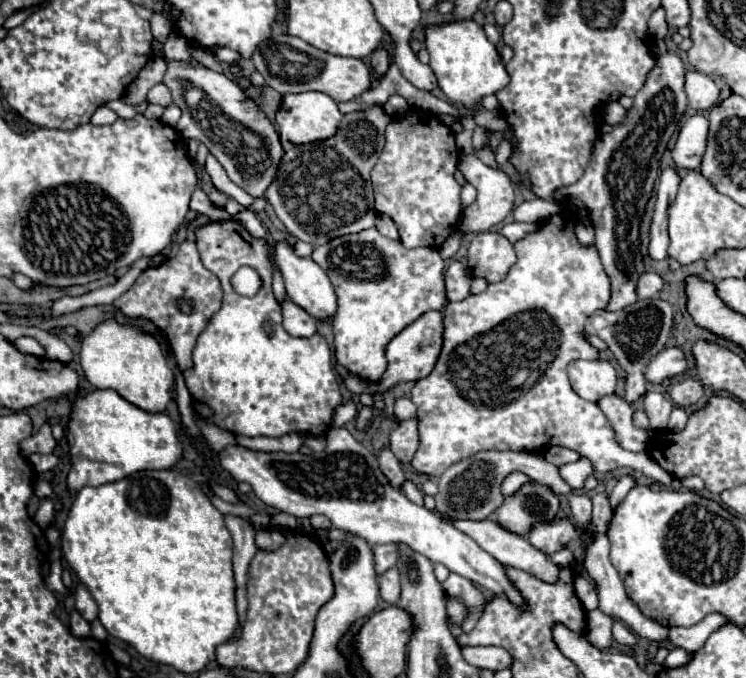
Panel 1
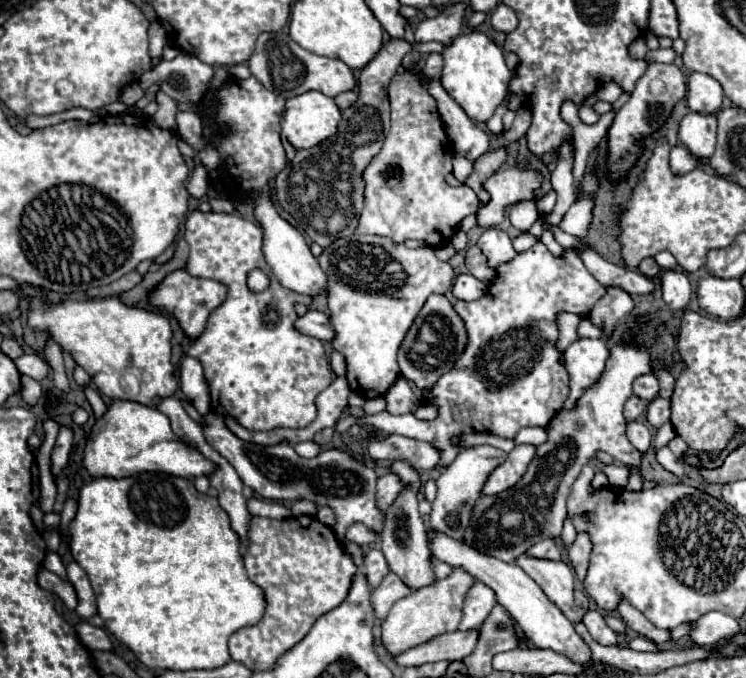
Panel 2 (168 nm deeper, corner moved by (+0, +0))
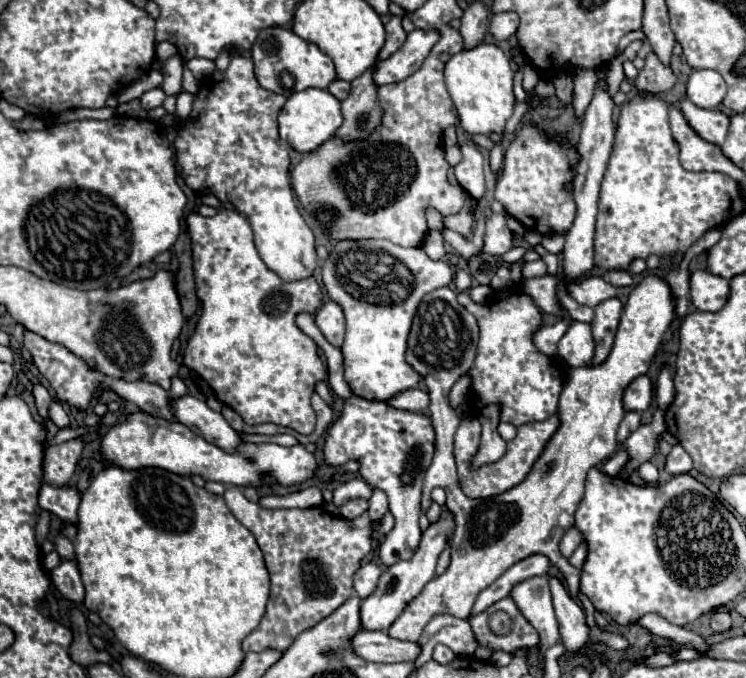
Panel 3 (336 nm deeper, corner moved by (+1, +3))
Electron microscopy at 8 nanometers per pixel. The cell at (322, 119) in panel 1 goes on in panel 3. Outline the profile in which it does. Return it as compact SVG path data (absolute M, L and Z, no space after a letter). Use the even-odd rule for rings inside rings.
M306 88L302 92L294 92L278 114L280 138L298 152L314 152L340 128L340 124L342 124L340 102L328 90L320 88Z

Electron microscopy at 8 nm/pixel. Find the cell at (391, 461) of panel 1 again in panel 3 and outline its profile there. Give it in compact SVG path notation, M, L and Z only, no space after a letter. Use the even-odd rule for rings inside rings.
M374 488L374 492L372 492L368 502L370 502L370 508L368 508L370 520L380 520L388 512L388 496L386 496L384 490Z

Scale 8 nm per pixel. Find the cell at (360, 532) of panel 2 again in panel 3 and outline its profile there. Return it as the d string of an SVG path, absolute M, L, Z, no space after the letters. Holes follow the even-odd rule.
M386 512L382 516L382 520L376 520L376 522L370 522L370 530L372 530L372 538L382 538L386 536L394 526L394 518L390 512Z

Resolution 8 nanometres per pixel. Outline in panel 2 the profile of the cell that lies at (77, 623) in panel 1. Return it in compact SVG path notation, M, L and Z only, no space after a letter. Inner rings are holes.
M41 569L37 577L39 577L39 585L43 589L59 595L69 609L75 609L77 607L77 593L75 593L75 587L69 581L61 579L59 575L55 575L55 573L47 571L47 569Z

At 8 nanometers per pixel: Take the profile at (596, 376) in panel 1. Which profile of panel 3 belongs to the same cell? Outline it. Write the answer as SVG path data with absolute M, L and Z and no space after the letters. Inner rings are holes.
M572 322L568 332L558 342L558 354L572 368L590 366L594 358L594 346L596 342L592 338L590 324Z

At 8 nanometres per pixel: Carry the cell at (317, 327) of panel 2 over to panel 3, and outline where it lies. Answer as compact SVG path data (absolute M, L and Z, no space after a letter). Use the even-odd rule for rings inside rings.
M326 302L314 314L314 322L332 346L336 346L336 348L342 346L342 342L344 342L344 314L336 302Z

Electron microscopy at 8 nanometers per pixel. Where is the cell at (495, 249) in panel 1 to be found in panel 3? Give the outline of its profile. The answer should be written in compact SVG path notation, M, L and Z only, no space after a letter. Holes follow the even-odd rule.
M492 214L486 220L484 232L484 252L492 256L502 256L512 248L512 232L506 226L504 214Z

